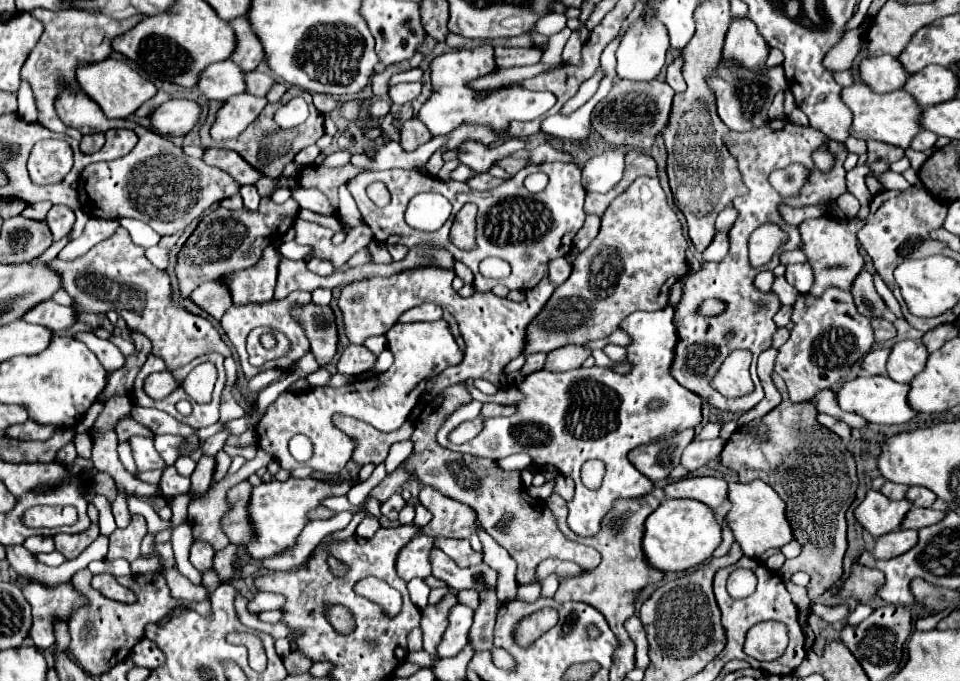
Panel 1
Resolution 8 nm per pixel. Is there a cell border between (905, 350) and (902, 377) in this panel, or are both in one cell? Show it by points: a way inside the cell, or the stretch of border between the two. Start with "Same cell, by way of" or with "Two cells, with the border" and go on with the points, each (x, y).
Same cell, by way of (902, 362)

